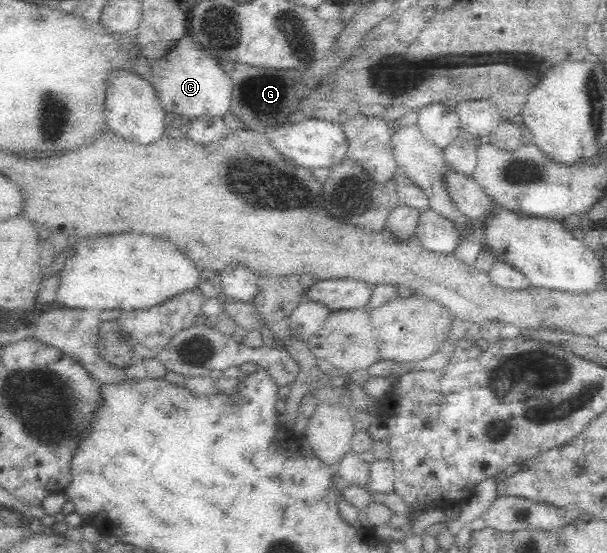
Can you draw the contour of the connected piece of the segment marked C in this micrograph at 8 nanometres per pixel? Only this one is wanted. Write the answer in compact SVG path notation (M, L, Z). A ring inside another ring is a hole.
M185 32L174 44L154 60L148 60L150 82L166 113L184 115L190 120L199 116L222 117L229 108L232 82L220 68L217 58L202 48L194 35Z

